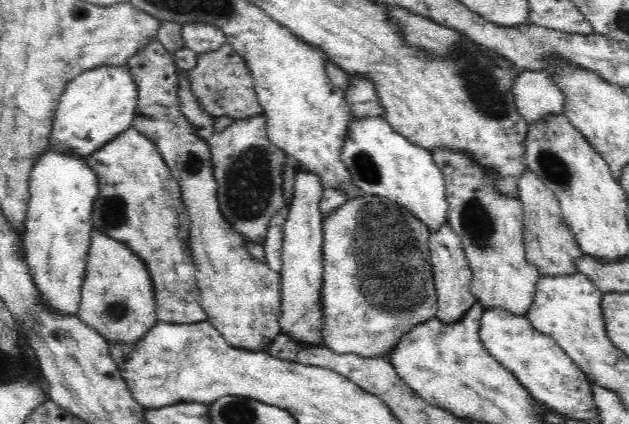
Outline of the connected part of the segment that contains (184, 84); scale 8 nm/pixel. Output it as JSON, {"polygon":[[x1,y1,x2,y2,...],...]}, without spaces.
{"polygon":[[179,70,177,74,181,110,195,125,199,137,208,142,212,153,214,176,219,186,220,211,245,241,262,244,266,240,268,223,285,207,282,185,285,167,290,163,289,158,267,136,267,120,263,113,246,119,233,118,233,122,224,129,215,129,216,117,204,111,197,95,192,91,187,71]]}

